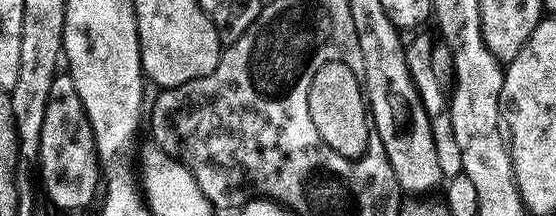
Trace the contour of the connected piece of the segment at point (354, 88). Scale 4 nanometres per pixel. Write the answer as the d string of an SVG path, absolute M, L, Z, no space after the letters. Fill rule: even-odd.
M325 63L312 79L308 93L310 115L323 141L339 154L357 160L366 152L370 132L370 119L363 86L354 69L346 63Z

